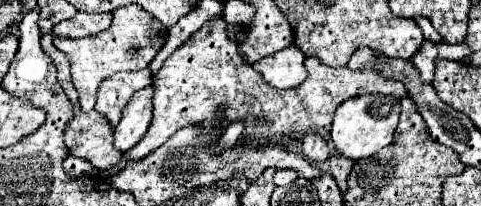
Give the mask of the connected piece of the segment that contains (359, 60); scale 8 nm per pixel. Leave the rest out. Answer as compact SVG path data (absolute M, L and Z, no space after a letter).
M362 47L362 49L358 49L358 53L356 53L356 55L352 55L352 57L350 57L348 67L350 67L350 69L364 67L370 59L386 59L386 55L380 55L380 53L376 53L376 51L368 49L368 47Z

